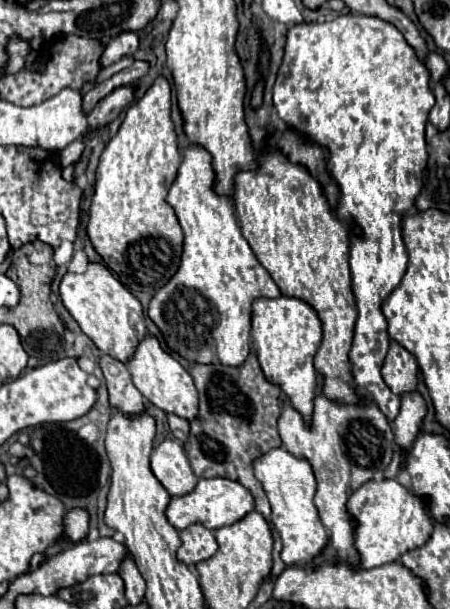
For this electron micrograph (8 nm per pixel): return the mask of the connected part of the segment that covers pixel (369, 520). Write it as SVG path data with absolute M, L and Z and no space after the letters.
M396 479L368 481L348 499L348 509L356 519L356 549L362 557L362 567L378 567L390 561L398 561L406 551L422 547L432 531L434 521L430 517L430 505L424 497L402 487Z

